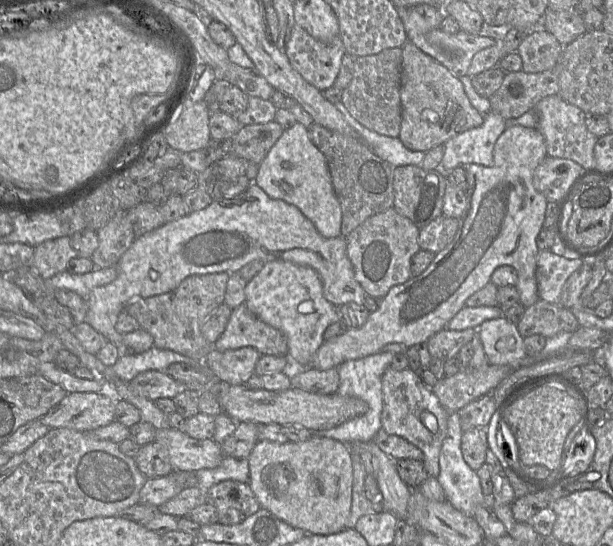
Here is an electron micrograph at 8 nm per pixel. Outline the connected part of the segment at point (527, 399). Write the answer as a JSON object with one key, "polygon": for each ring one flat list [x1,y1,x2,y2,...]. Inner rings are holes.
{"polygon":[[552,380,529,391,510,405,504,412,505,420,520,449,525,471,534,465,549,469,550,476,560,476,562,450,570,431,580,422,583,423,584,405,577,392,570,386]]}

